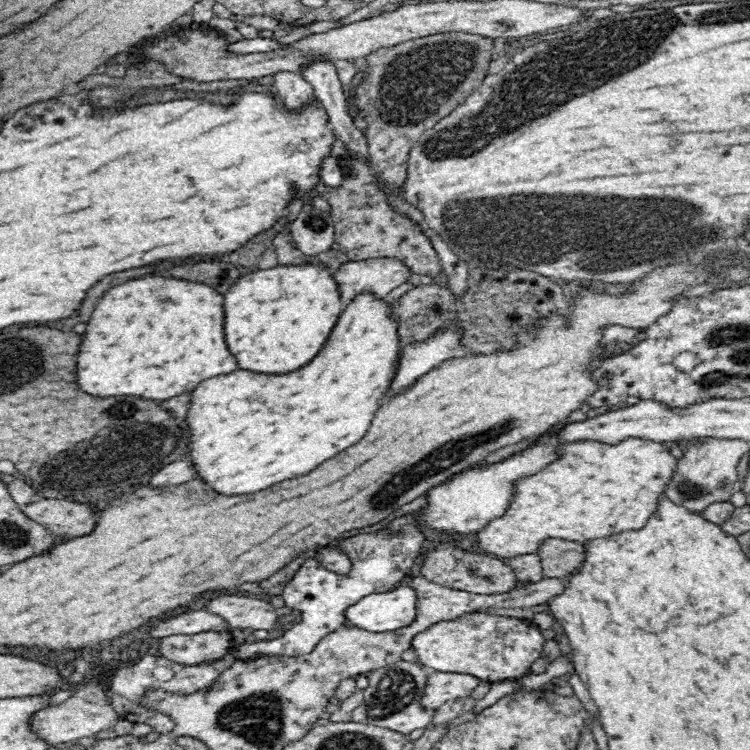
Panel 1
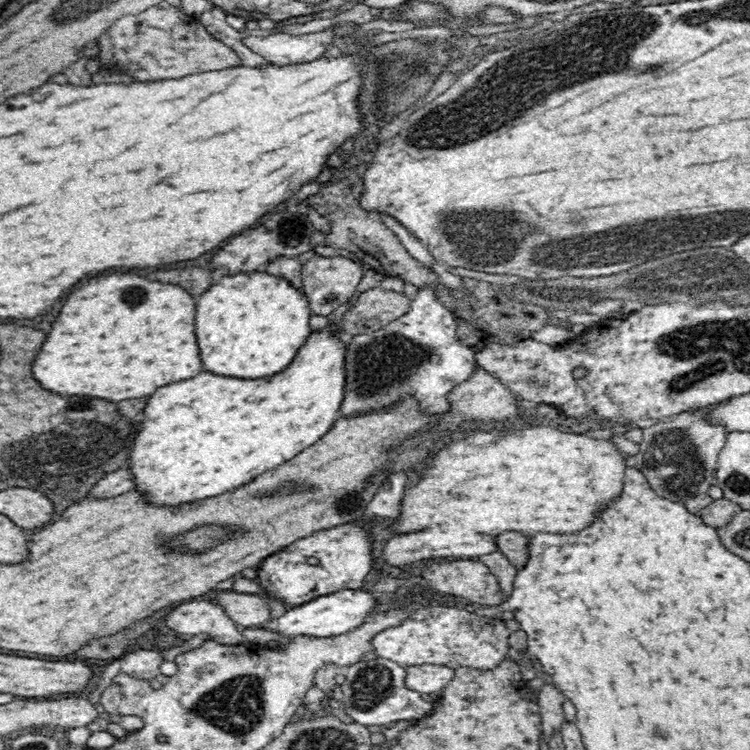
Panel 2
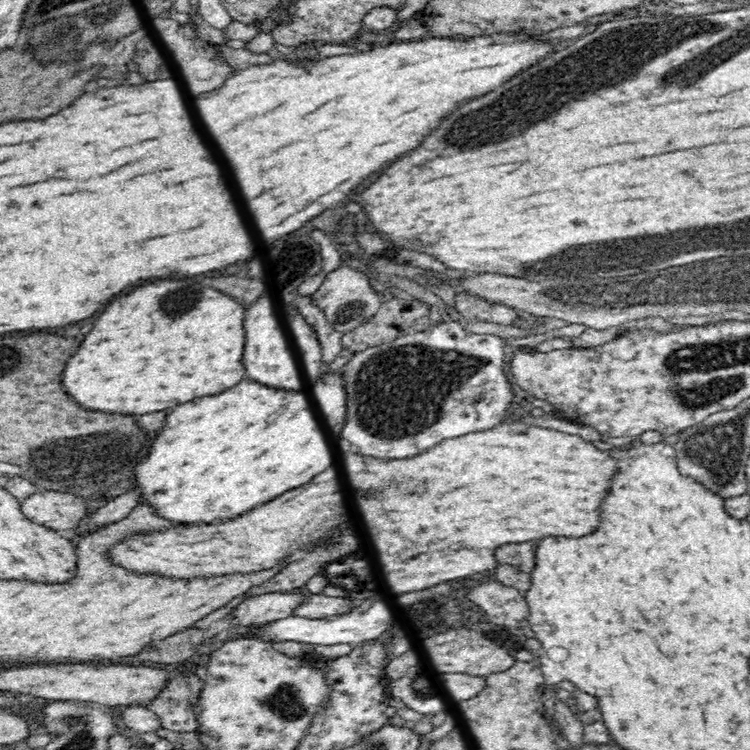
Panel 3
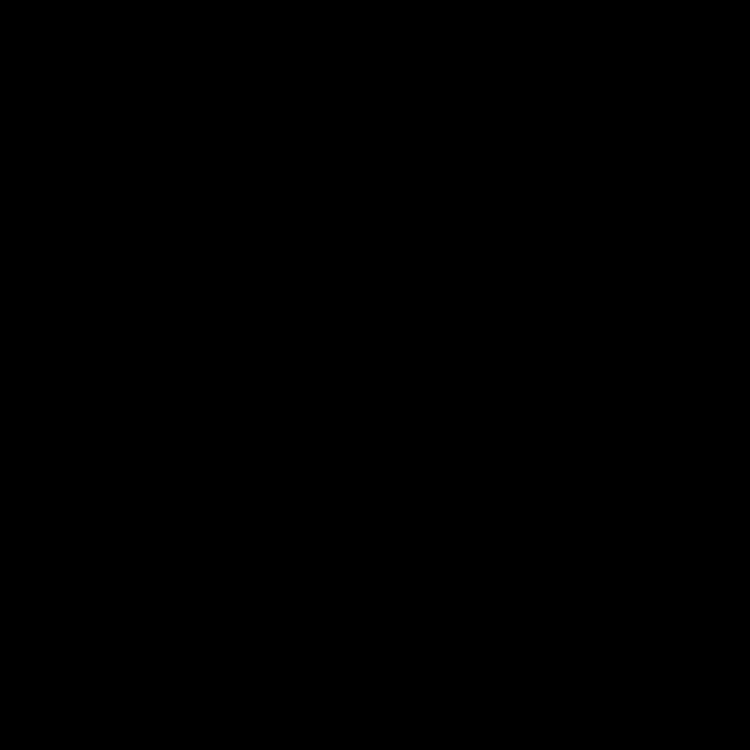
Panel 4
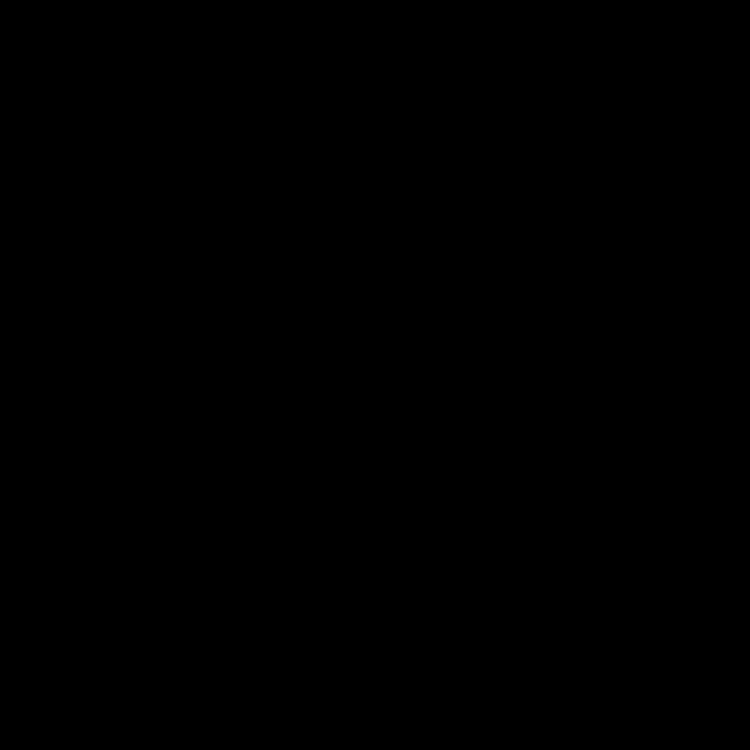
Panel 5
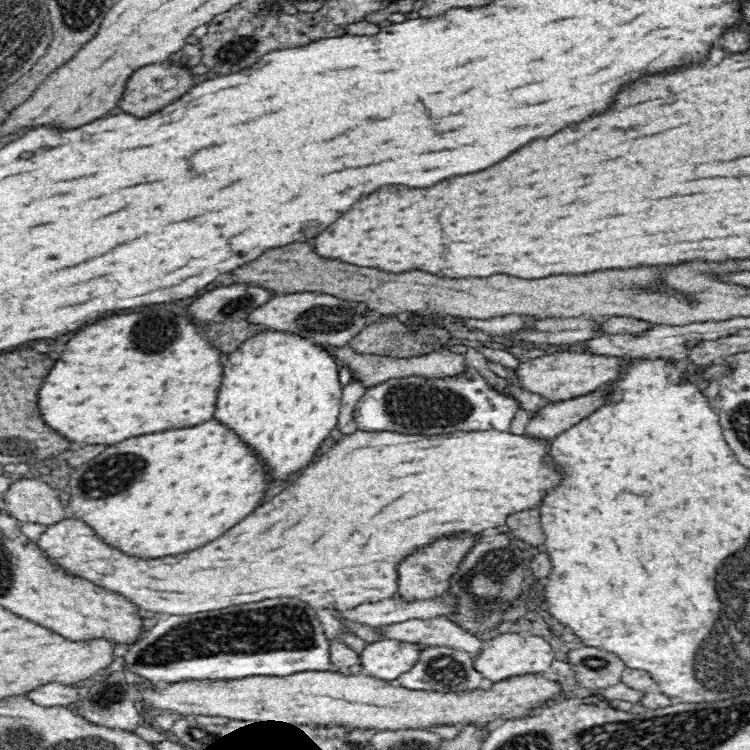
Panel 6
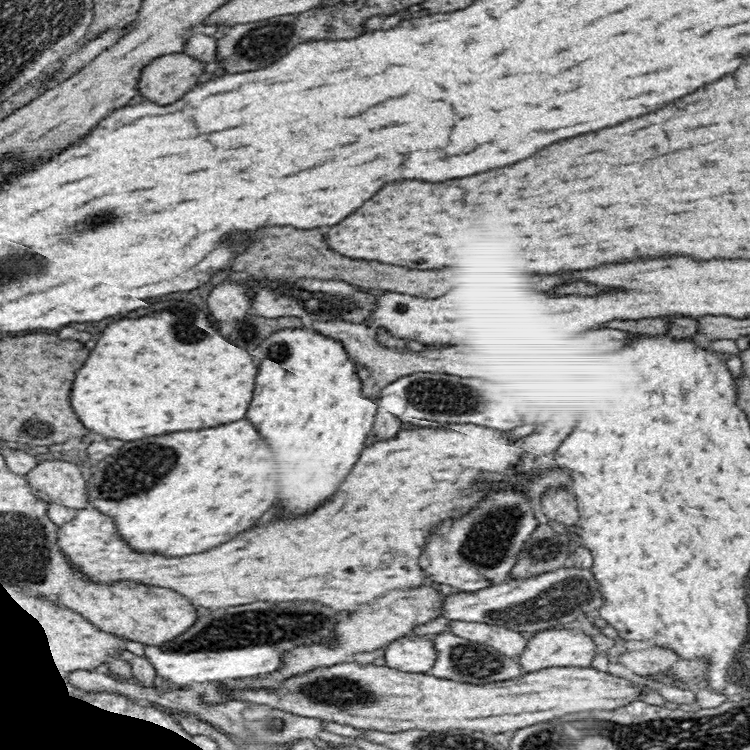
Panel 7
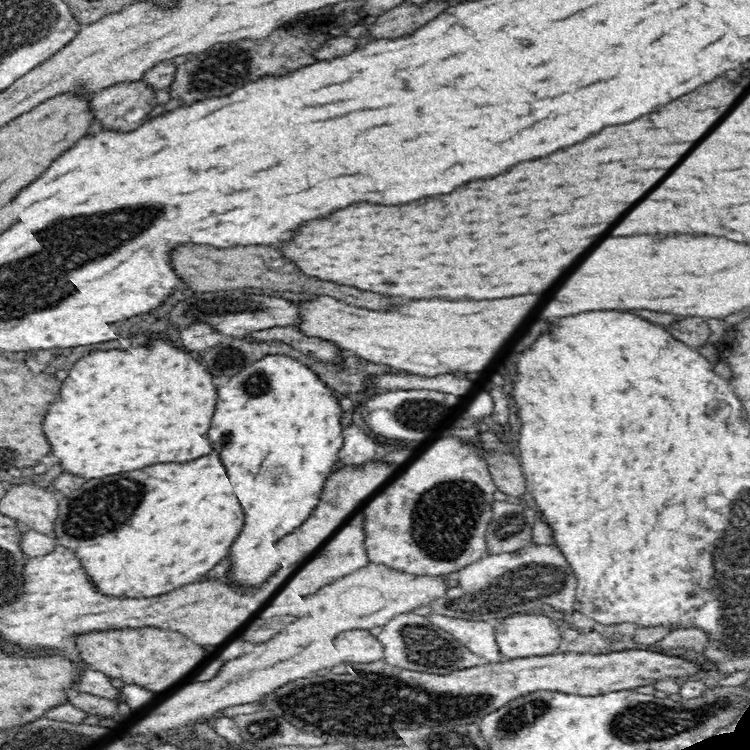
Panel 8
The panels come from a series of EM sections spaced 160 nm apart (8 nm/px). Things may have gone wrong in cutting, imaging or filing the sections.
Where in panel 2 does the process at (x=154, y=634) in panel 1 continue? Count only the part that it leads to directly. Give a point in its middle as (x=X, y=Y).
(x=197, y=617)

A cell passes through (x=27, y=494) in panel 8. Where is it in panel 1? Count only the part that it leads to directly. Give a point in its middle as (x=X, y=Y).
(x=59, y=517)

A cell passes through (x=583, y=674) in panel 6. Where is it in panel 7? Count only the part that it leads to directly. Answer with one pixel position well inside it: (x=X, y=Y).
(x=648, y=662)

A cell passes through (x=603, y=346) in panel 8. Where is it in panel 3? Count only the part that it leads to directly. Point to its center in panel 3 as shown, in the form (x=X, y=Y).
(x=663, y=606)

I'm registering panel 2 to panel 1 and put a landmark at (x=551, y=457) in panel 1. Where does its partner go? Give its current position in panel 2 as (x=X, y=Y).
(x=521, y=453)

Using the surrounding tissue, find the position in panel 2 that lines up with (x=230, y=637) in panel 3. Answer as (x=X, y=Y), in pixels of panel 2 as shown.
(x=184, y=637)

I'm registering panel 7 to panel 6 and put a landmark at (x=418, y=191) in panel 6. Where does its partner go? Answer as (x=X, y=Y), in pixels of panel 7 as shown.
(x=444, y=180)

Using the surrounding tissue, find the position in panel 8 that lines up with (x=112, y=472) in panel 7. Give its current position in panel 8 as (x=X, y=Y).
(x=91, y=501)

